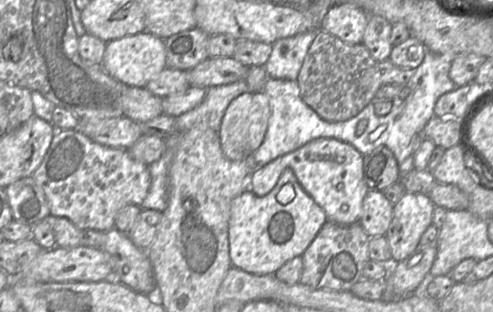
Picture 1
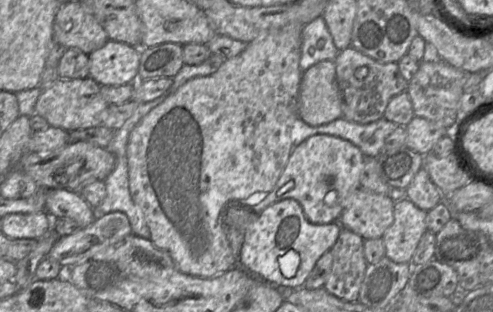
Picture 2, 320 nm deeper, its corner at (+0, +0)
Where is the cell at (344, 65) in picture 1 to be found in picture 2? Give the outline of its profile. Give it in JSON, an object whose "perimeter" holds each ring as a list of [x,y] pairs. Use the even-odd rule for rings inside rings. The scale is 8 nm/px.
{"perimeter":[[[352,46],[340,51],[334,63],[342,93],[342,118],[348,121],[369,124],[383,118],[389,101],[407,91],[408,81],[400,73],[397,63],[381,64]]]}

